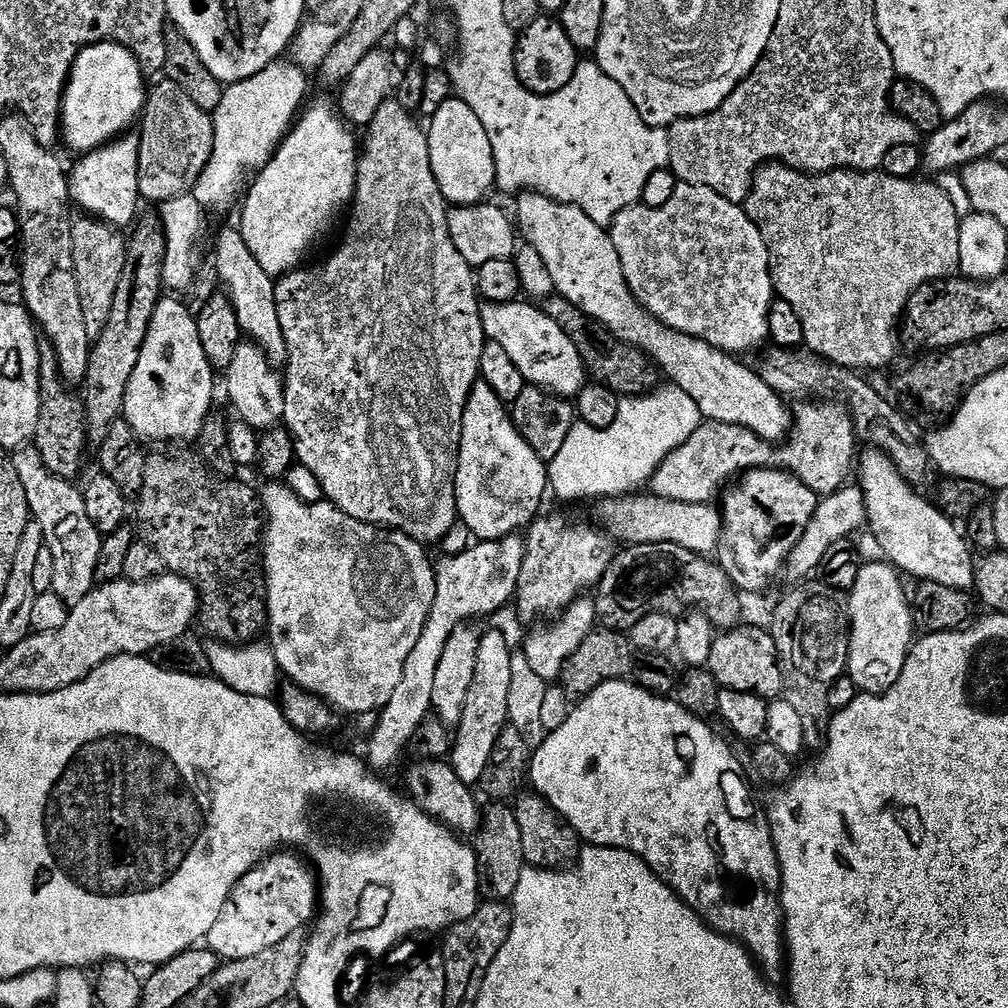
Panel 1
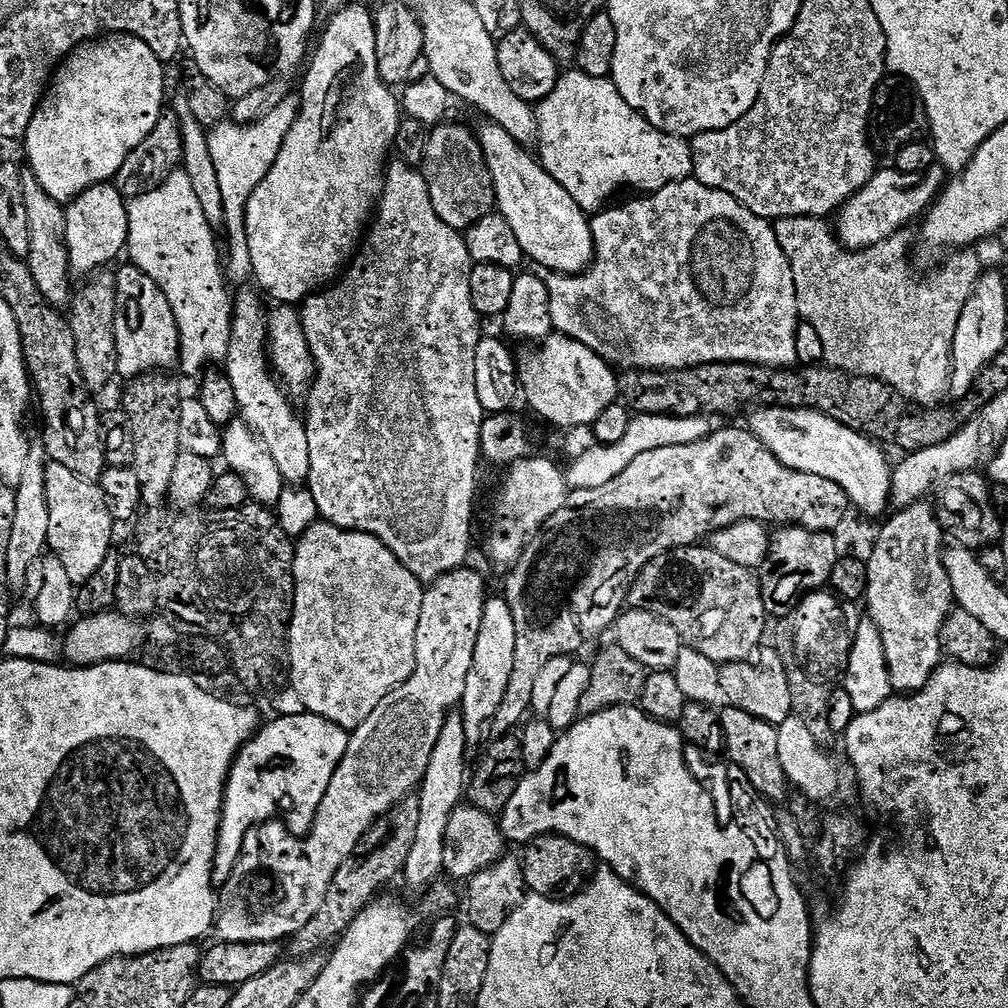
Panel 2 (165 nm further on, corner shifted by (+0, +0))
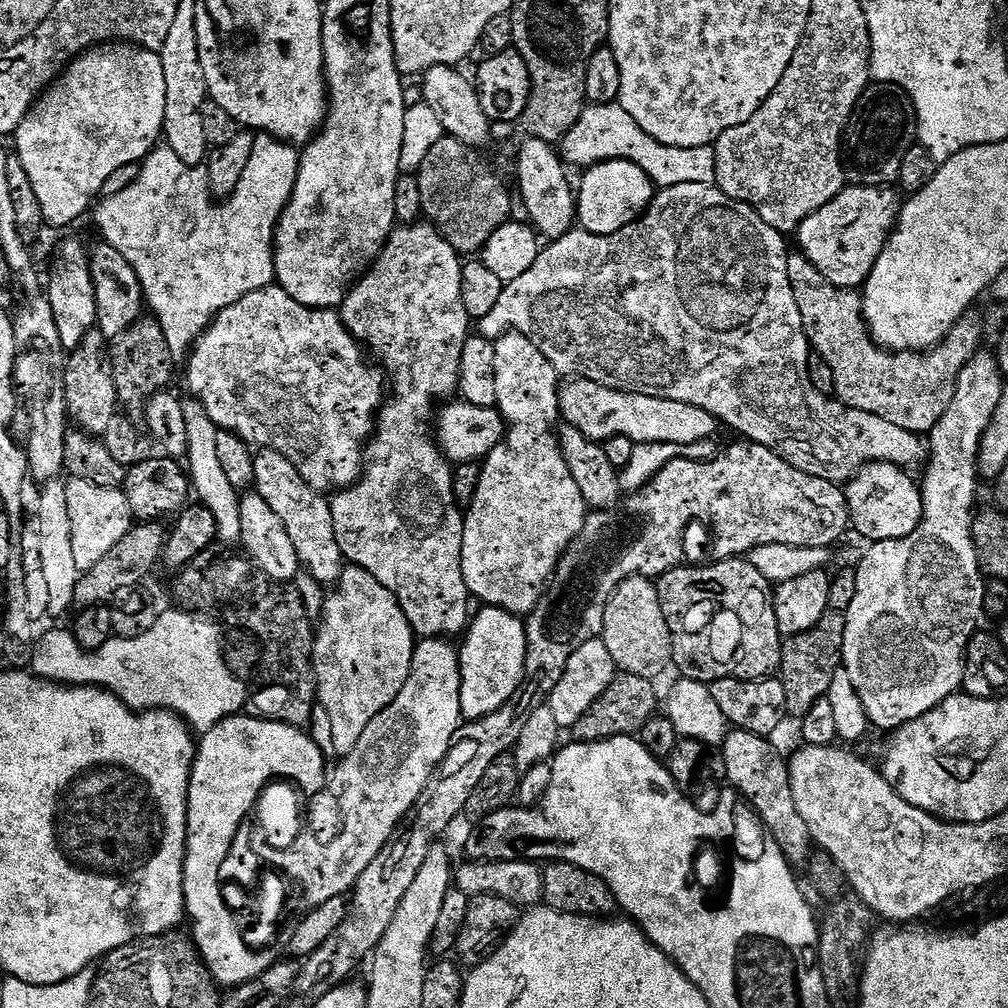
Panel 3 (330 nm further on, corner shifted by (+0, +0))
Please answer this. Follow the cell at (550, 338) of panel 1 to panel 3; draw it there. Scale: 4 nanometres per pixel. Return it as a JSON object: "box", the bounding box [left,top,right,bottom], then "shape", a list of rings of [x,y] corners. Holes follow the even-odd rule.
{"box":[560,378,718,444],"shape":[[[572,378],[560,390],[560,415],[567,423],[573,424],[586,438],[603,442],[615,436],[630,438],[638,444],[696,444],[699,440],[712,440],[715,437],[718,421],[706,410],[690,406],[686,402],[674,402],[657,396],[647,396],[641,392],[625,392],[622,388],[602,386],[598,382]]]}

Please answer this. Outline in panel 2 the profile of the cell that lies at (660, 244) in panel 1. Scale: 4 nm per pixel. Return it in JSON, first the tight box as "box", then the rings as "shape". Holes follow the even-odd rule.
{"box":[547,178,797,372],"shape":[[[695,178],[677,180],[662,190],[632,200],[625,208],[605,207],[591,217],[592,241],[596,251],[592,263],[583,274],[552,274],[547,277],[550,298],[552,327],[561,336],[580,342],[594,355],[602,357],[616,370],[637,372],[681,372],[684,368],[697,368],[703,364],[764,364],[767,368],[788,368],[797,363],[796,358],[796,291],[792,273],[788,270],[788,259],[778,246],[776,232],[767,220],[755,216],[750,209],[738,203],[730,194],[708,188]]]}

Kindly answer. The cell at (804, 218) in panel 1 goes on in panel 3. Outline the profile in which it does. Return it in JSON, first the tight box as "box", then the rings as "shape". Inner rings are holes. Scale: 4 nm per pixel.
{"box":[788,254,984,434],"shape":[[[802,254],[789,255],[788,273],[794,290],[794,302],[798,302],[798,314],[802,314],[802,326],[808,335],[811,351],[826,358],[826,366],[834,370],[835,399],[841,400],[848,408],[878,414],[878,418],[886,418],[886,422],[894,422],[894,426],[902,426],[902,430],[917,434],[931,433],[950,406],[960,372],[966,362],[981,349],[980,339],[984,336],[983,314],[976,310],[962,314],[948,336],[934,348],[919,352],[893,352],[880,347],[873,340],[864,322],[864,301],[859,291],[834,286]]]}

